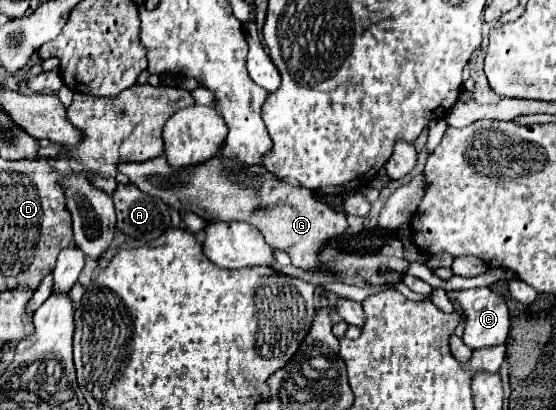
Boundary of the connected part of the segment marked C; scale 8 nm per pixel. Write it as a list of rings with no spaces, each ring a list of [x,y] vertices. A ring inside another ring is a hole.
[[[489,287],[447,291],[447,297],[455,299],[467,315],[463,333],[465,345],[469,345],[471,349],[481,349],[505,343],[511,317],[503,297],[499,297]]]

